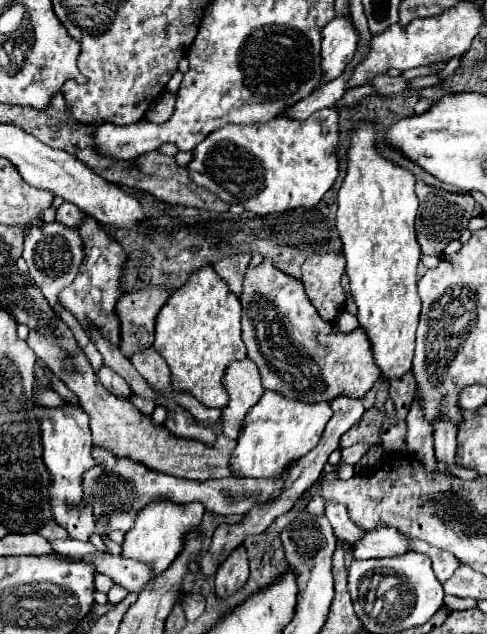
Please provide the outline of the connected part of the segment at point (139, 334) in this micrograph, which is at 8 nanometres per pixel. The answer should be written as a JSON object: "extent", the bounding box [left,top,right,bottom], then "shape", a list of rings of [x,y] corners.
{"extent":[116,288,172,358],"shape":[[[144,288],[140,292],[124,294],[116,306],[122,322],[120,350],[126,358],[146,350],[154,342],[154,320],[172,292],[166,288]]]}

